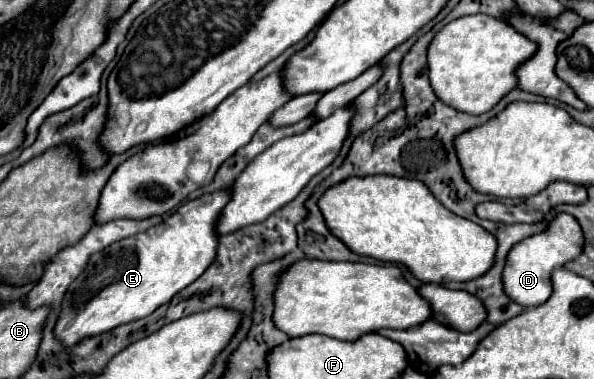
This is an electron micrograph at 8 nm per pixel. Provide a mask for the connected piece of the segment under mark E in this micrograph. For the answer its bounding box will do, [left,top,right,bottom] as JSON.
[53,187,229,347]

